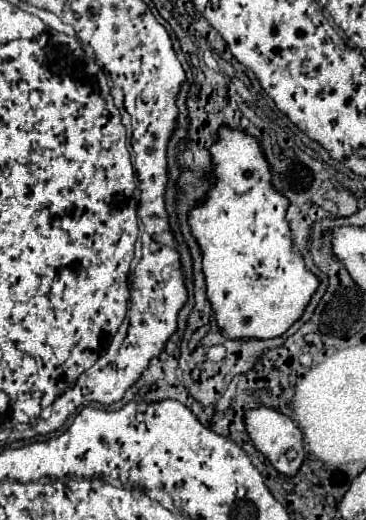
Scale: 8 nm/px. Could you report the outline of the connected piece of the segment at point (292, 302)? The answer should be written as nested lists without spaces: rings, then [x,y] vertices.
[[[221,127],[211,157],[217,181],[205,203],[189,213],[189,225],[203,251],[207,297],[217,325],[231,339],[279,337],[303,315],[319,279],[291,251],[291,229],[285,221],[289,201],[271,189],[269,163],[259,141]]]

